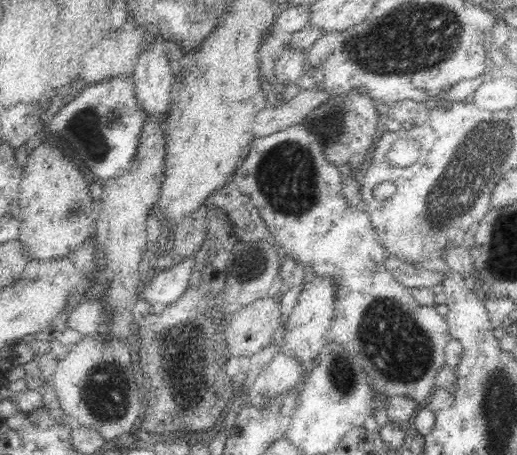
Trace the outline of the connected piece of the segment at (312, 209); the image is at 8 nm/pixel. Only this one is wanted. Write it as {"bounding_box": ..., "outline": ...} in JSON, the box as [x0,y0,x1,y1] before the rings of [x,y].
{"bounding_box":[231,122,451,406],"outline":[[[303,122],[290,125],[267,137],[256,137],[248,149],[249,155],[246,155],[244,160],[240,162],[240,165],[231,178],[231,182],[233,182],[233,185],[235,185],[241,193],[247,194],[251,198],[253,205],[257,207],[260,216],[266,223],[269,239],[278,248],[281,257],[290,257],[297,262],[301,262],[304,266],[309,265],[313,270],[312,277],[334,277],[334,279],[336,279],[337,289],[335,292],[335,307],[330,338],[332,341],[337,342],[338,345],[343,346],[343,349],[356,359],[357,367],[362,368],[373,393],[381,398],[403,396],[412,399],[418,406],[422,404],[426,405],[435,388],[434,381],[437,371],[446,365],[445,346],[451,341],[451,332],[449,331],[445,317],[441,316],[437,310],[435,310],[435,306],[419,305],[412,294],[412,289],[397,282],[386,270],[385,262],[389,256],[381,245],[381,242],[376,238],[376,229],[373,227],[370,215],[362,206],[353,208],[347,204],[347,200],[343,197],[343,189],[341,188],[341,172],[339,172],[339,168],[337,168],[335,164],[329,162],[329,160],[325,158],[323,147],[323,138],[321,138],[321,134],[317,133],[313,127]]]}

